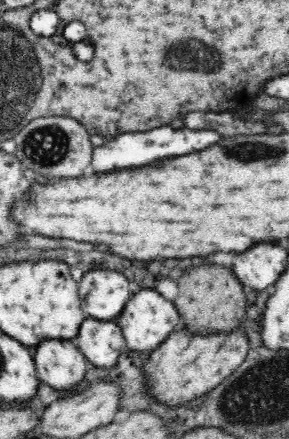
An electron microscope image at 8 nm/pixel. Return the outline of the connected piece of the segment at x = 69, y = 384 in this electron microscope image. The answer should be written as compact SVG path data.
M43 340L35 348L37 378L55 390L71 390L85 378L86 356L71 340Z

